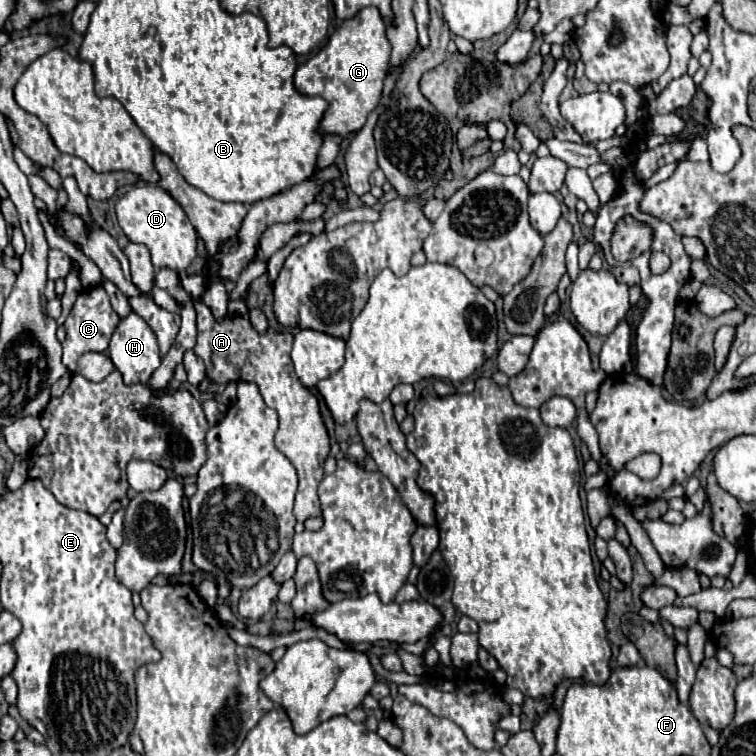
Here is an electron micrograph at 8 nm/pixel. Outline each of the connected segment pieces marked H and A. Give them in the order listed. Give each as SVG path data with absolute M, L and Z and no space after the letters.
M135 313L119 321L109 343L109 357L127 385L147 383L161 365L157 337Z
M159 269L155 273L155 287L165 289L177 305L193 303L197 313L197 345L195 353L205 361L205 375L209 383L237 383L249 381L259 387L263 401L279 413L279 431L275 435L275 447L295 465L299 475L299 489L295 497L295 517L297 521L305 521L307 517L321 517L321 507L317 499L317 487L323 479L323 463L329 455L329 433L321 417L319 399L301 385L293 371L291 363L291 333L277 333L267 329L267 333L257 333L249 319L241 315L227 315L225 319L215 319L211 309L203 303L193 299L179 283L179 277L171 269Z

